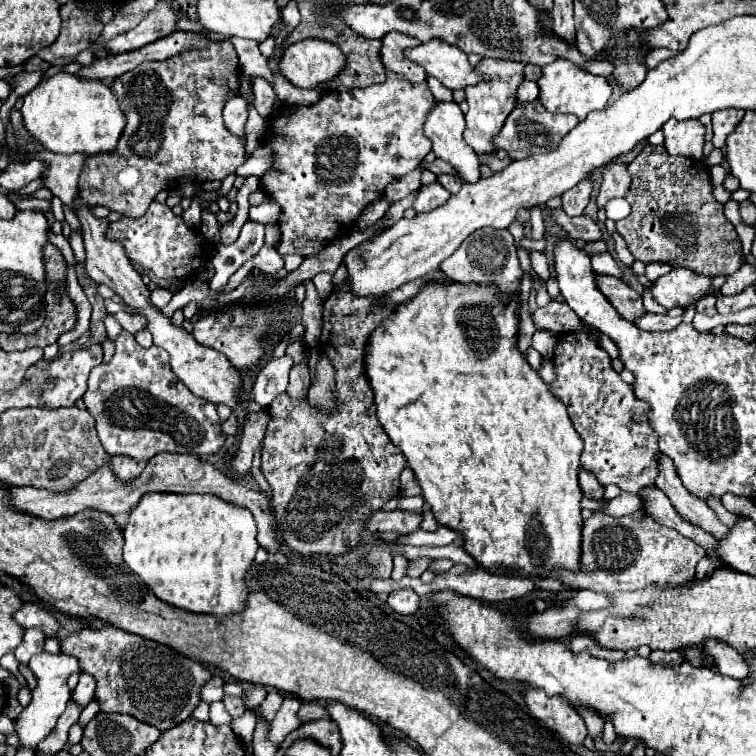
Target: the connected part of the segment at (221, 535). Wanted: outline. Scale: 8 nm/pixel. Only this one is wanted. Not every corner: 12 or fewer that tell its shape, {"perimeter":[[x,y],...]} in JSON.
{"perimeter":[[145,493],[123,561],[165,603],[245,607],[255,519]]}

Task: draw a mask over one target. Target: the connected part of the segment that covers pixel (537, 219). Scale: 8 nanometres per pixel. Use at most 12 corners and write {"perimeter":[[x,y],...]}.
{"perimeter":[[541,207],[531,209],[533,239],[543,239]]}

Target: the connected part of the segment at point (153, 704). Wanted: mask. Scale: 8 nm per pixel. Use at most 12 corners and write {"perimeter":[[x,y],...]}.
{"perimeter":[[117,627],[61,641],[101,711],[161,731],[193,715],[203,663]]}

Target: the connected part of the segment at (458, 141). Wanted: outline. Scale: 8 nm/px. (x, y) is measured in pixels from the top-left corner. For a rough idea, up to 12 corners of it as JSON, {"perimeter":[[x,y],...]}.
{"perimeter":[[435,101],[423,127],[433,153],[463,181],[479,179],[477,153],[465,143],[463,113]]}

